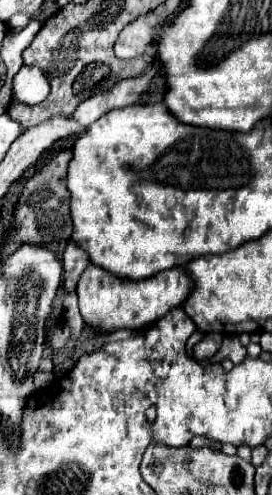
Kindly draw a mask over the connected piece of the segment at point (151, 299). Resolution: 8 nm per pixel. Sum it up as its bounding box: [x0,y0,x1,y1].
[77,264,191,332]

